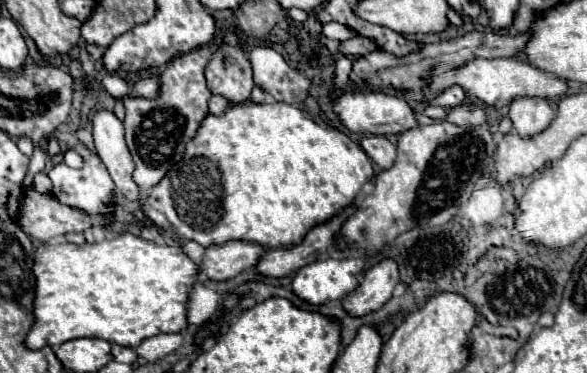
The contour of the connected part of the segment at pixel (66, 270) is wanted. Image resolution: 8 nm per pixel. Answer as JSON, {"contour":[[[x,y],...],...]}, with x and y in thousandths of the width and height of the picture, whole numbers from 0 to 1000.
{"contour":[[[206,625],[196,641],[175,641],[169,651],[107,651],[70,657],[60,684],[60,871],[49,887],[43,925],[49,936],[70,936],[73,925],[104,925],[135,903],[169,903],[213,930],[237,930],[244,909],[271,893],[305,893],[319,882],[319,818],[322,780],[339,748],[339,710],[319,689],[308,662],[267,657],[223,625]]]}

